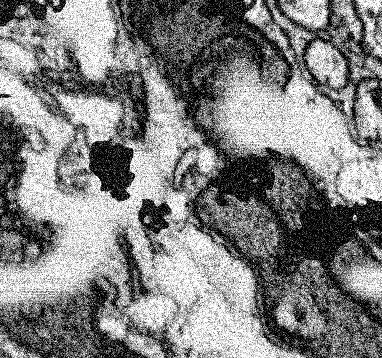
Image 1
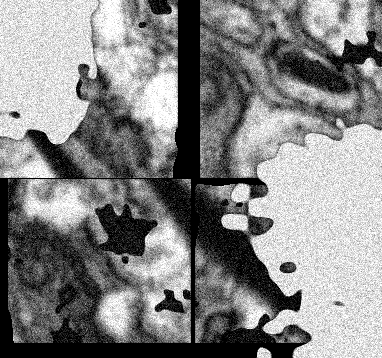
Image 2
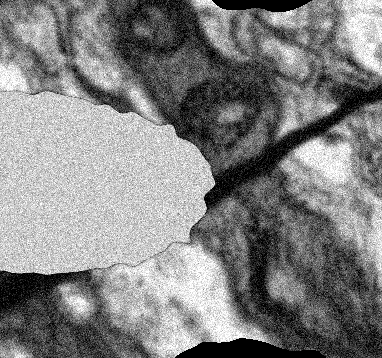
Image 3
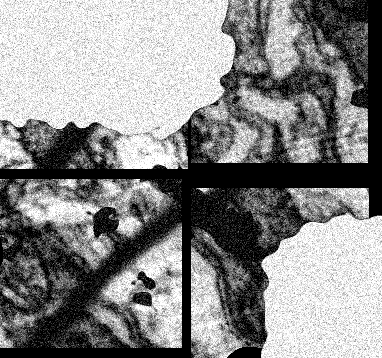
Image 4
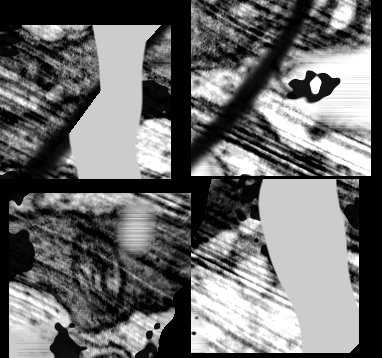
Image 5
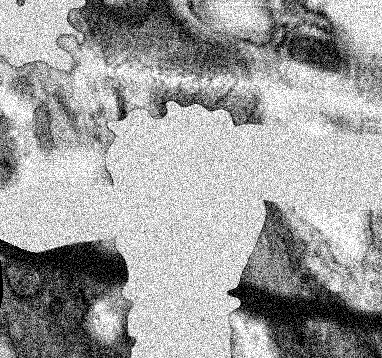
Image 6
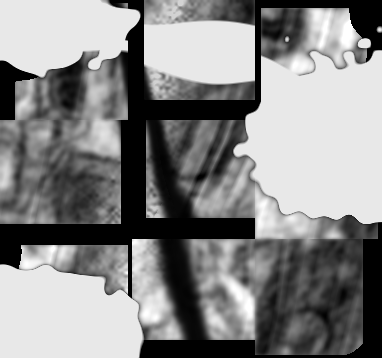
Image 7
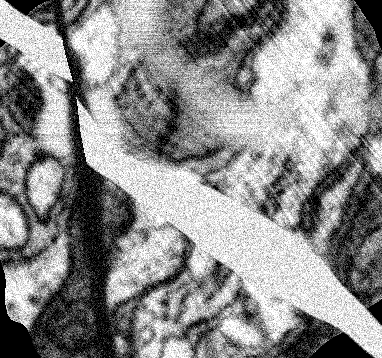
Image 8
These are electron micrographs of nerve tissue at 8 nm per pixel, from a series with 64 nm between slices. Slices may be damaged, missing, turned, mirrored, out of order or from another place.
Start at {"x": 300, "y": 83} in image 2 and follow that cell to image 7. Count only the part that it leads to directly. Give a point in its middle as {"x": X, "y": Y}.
{"x": 84, "y": 82}

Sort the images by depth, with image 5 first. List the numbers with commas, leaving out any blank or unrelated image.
5, 1, 4, 7, 8, 3, 6, 2

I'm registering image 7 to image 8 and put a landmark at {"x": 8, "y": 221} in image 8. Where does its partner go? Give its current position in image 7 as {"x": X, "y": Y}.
{"x": 0, "y": 179}

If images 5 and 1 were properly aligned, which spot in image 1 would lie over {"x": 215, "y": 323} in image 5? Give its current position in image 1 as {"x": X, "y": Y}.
{"x": 230, "y": 329}

